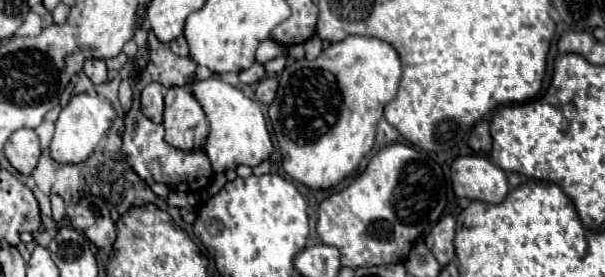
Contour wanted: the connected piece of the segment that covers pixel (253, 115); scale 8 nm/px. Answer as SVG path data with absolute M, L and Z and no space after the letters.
M217 78L193 80L193 94L199 100L199 104L203 106L207 122L209 122L209 136L207 136L203 148L207 152L215 172L235 170L241 164L255 168L261 162L269 160L269 156L273 152L273 144L271 144L271 136L267 132L263 112L257 102L243 96L243 92L237 90L235 86L221 82Z

